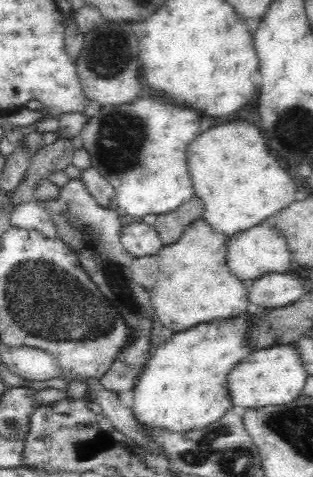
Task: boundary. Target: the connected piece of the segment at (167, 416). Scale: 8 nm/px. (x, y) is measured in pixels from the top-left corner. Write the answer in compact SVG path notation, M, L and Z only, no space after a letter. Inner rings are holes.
M243 319L222 323L202 324L188 332L174 335L173 340L152 350L139 368L132 392L131 409L147 432L174 432L188 436L203 431L209 424L220 420L230 408L226 376L230 369L250 352L241 342Z

